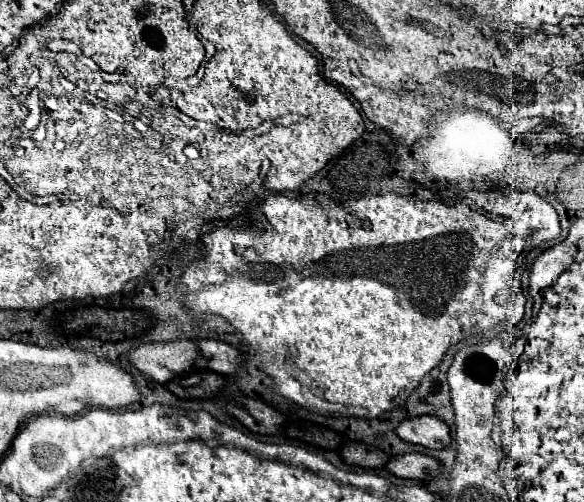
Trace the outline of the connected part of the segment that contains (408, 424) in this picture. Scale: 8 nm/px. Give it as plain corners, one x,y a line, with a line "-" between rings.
433,415
405,419
397,425
395,433
407,443
415,443
427,449
443,449
451,441
447,423
443,423
439,417

